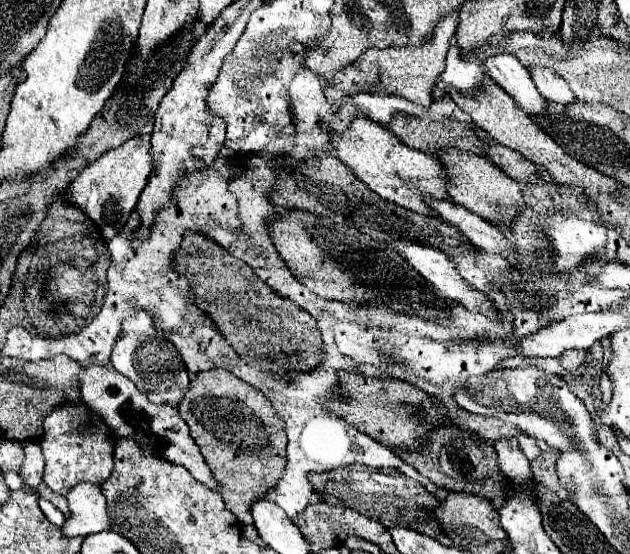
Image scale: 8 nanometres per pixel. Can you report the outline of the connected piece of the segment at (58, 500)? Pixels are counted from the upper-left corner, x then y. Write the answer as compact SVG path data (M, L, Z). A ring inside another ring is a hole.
M41 483L39 485L39 493L41 493L41 497L45 497L45 499L49 499L55 507L59 507L61 509L61 513L67 517L69 515L69 507L67 507L67 499L63 497L63 495L57 495L55 491L51 491L45 483Z

